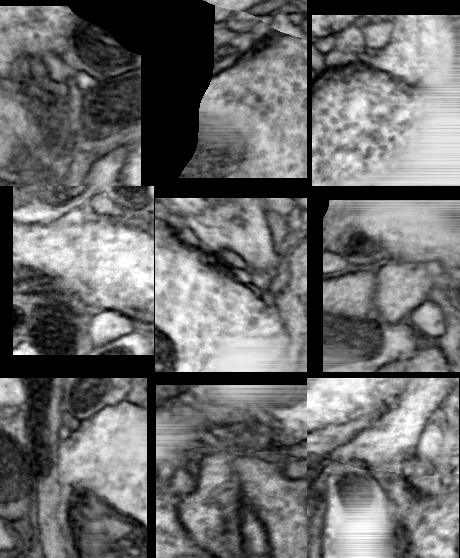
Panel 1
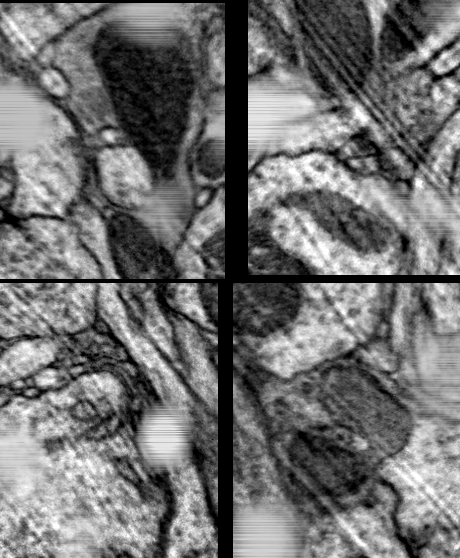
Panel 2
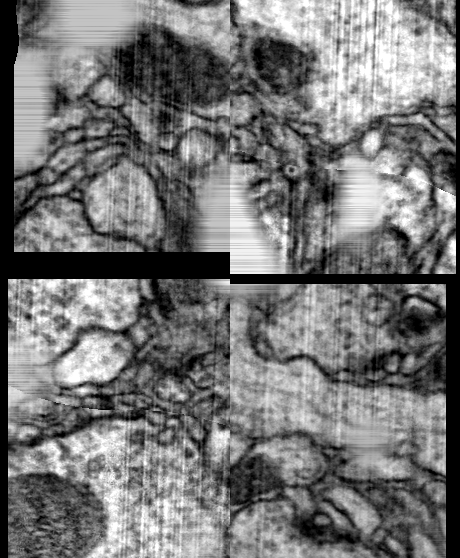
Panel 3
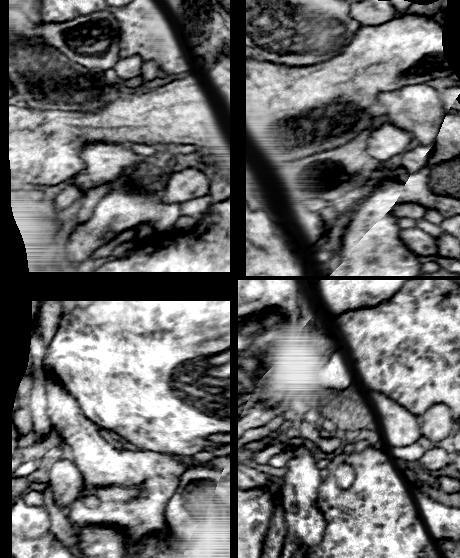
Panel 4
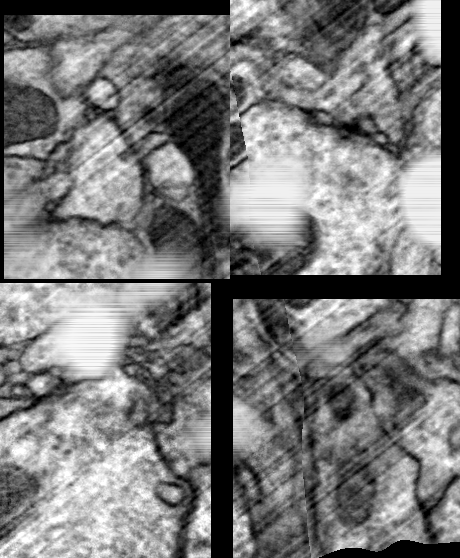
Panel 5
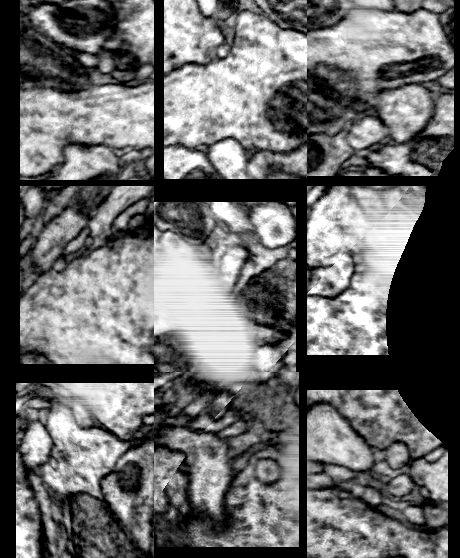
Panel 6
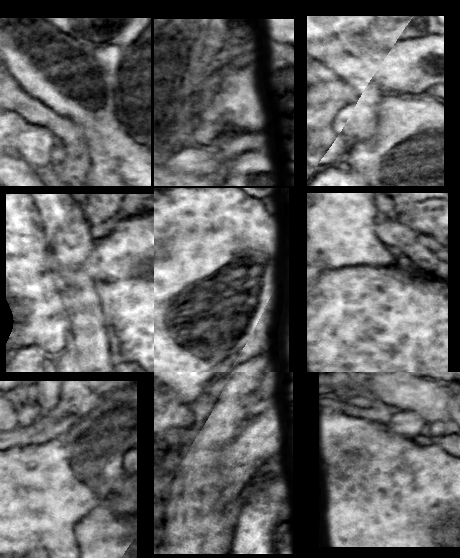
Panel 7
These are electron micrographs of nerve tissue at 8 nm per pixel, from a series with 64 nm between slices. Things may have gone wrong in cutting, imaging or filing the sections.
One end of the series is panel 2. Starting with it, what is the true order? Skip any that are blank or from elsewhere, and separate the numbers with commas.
2, 7, 5, 1, 4, 6, 3

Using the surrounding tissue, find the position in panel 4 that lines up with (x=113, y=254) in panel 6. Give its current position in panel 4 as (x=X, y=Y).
(x=150, y=262)

